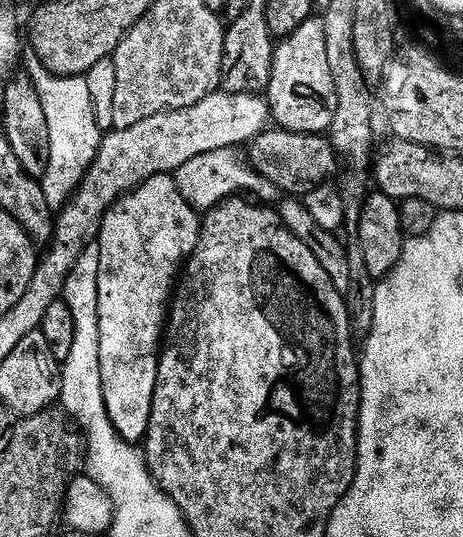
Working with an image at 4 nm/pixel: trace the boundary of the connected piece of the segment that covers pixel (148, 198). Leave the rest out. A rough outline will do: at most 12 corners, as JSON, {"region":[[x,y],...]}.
{"region":[[150,176],[100,220],[101,381],[141,442],[202,217]]}

